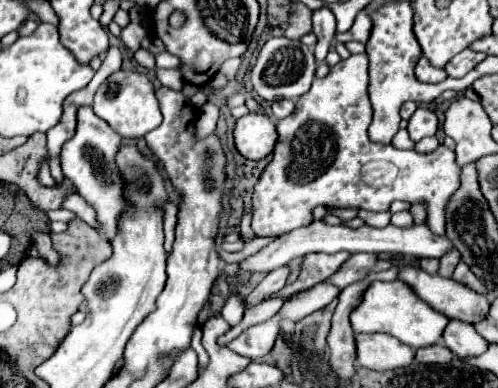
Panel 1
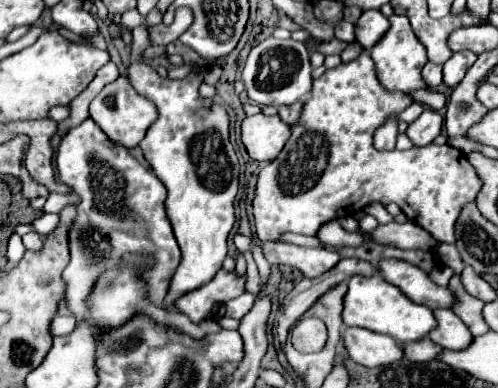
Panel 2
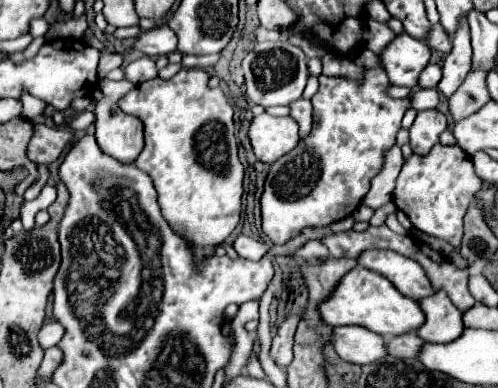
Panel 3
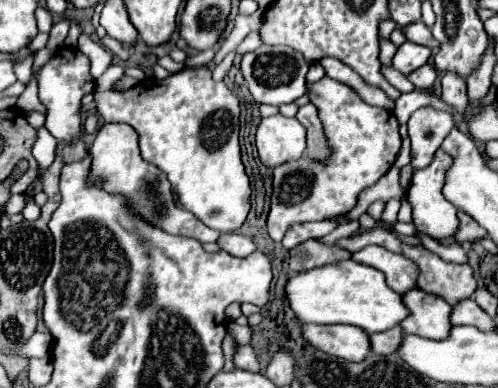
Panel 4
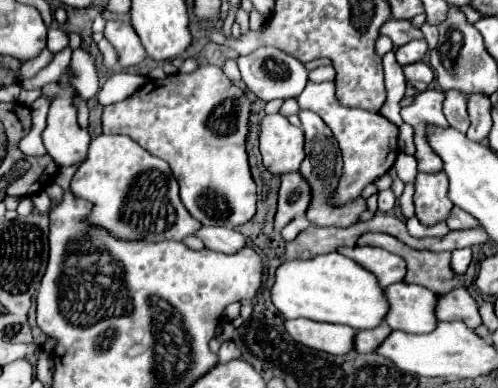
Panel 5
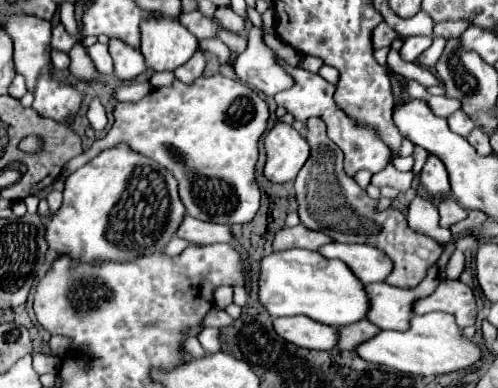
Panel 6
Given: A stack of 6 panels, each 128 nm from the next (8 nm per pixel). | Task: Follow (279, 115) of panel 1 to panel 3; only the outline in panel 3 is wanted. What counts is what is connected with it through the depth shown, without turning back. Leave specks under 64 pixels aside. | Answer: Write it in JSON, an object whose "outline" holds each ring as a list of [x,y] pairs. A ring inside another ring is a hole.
{"outline":[[[296,100],[290,104],[290,116],[300,124],[300,136],[308,138],[312,130],[312,104],[310,100]]]}

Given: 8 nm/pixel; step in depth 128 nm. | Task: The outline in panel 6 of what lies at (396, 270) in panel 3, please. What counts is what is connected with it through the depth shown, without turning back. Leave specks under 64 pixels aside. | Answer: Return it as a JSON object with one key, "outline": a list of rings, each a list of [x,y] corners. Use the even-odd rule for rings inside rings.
{"outline":[[[330,242],[324,244],[318,252],[326,258],[338,258],[348,264],[348,268],[356,274],[362,284],[382,282],[392,270],[392,262],[388,260],[388,256],[374,246]]]}

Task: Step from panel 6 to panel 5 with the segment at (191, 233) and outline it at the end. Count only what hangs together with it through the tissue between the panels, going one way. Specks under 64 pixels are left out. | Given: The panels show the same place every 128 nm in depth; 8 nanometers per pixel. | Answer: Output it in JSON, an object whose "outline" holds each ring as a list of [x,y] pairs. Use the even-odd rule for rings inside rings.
{"outline":[[[200,226],[200,230],[196,230],[194,236],[200,238],[206,248],[226,254],[238,252],[240,248],[246,246],[246,238],[238,230],[222,226]]]}

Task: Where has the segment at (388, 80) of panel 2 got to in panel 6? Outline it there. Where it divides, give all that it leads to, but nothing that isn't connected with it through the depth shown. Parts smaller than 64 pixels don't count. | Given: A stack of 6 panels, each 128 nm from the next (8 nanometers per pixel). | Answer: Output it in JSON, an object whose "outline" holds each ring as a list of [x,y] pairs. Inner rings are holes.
{"outline":[[[408,36],[408,38],[404,38],[404,46],[400,50],[400,56],[408,62],[414,62],[430,44],[432,44],[430,36]]]}

